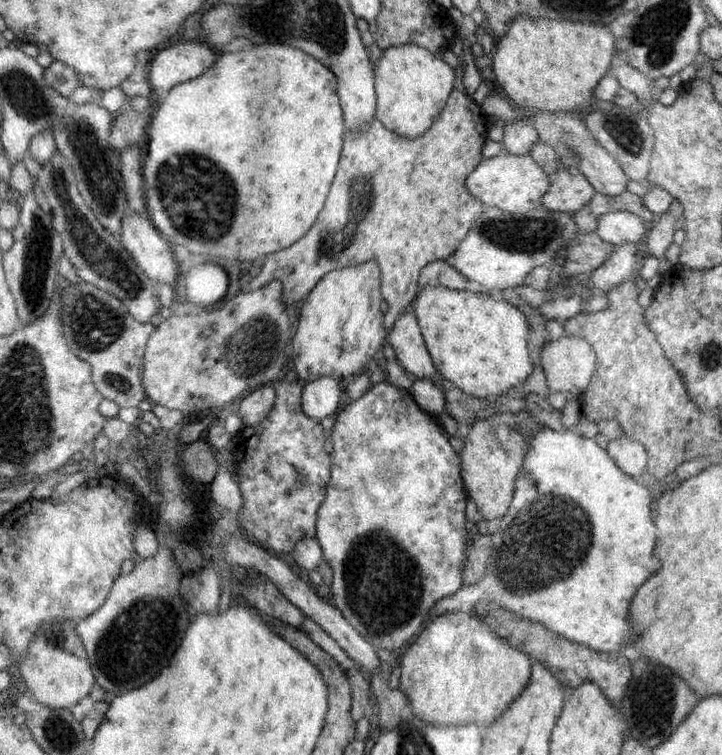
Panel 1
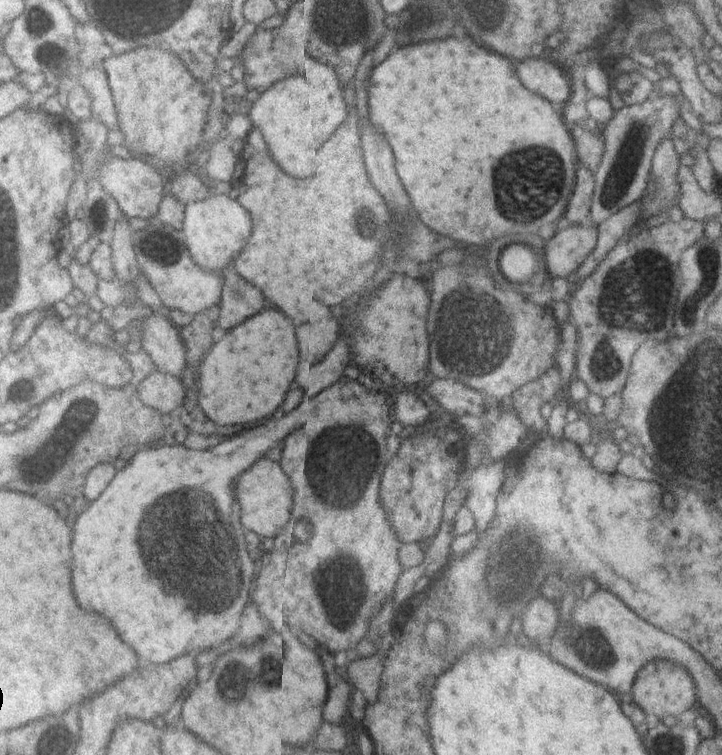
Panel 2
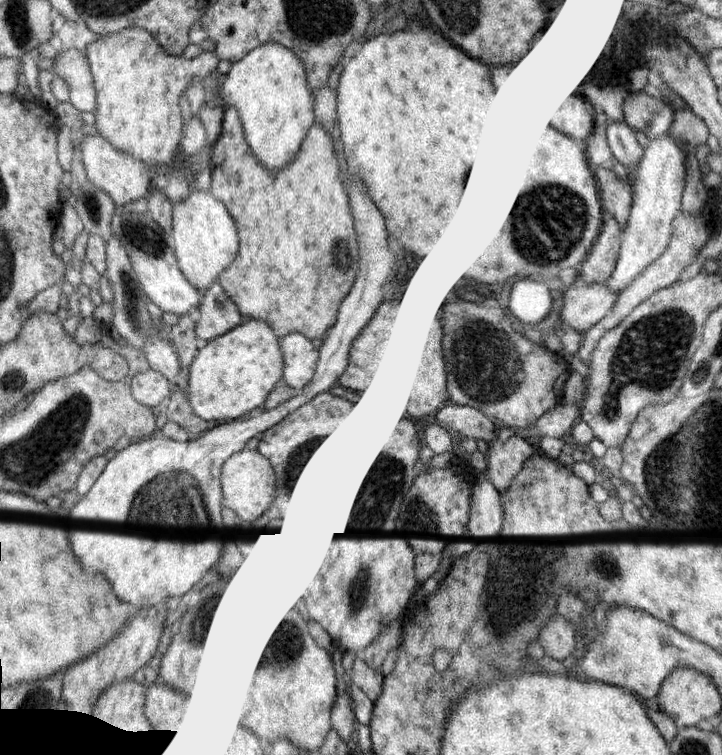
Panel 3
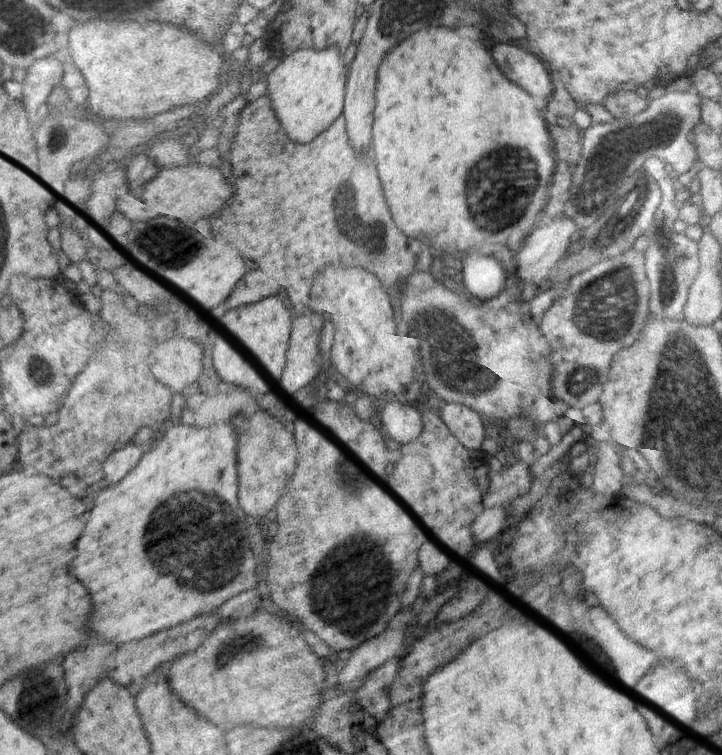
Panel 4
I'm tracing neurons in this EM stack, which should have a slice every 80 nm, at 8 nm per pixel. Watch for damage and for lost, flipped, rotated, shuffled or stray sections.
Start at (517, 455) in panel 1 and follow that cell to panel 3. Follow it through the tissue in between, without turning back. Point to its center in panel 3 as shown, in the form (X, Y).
(249, 481)

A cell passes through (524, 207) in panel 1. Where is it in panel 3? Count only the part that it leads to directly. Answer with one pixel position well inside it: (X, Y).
(204, 236)

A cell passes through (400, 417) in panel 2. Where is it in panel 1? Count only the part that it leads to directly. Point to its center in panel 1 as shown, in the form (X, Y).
(321, 397)

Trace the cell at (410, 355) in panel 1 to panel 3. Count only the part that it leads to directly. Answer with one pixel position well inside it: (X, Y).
(298, 353)

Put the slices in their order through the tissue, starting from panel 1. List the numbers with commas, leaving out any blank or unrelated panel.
1, 4, 2, 3

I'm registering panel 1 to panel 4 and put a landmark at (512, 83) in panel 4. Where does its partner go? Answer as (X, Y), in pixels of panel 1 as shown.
(190, 84)

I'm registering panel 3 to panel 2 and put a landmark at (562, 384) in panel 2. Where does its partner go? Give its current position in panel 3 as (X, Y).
(567, 425)

